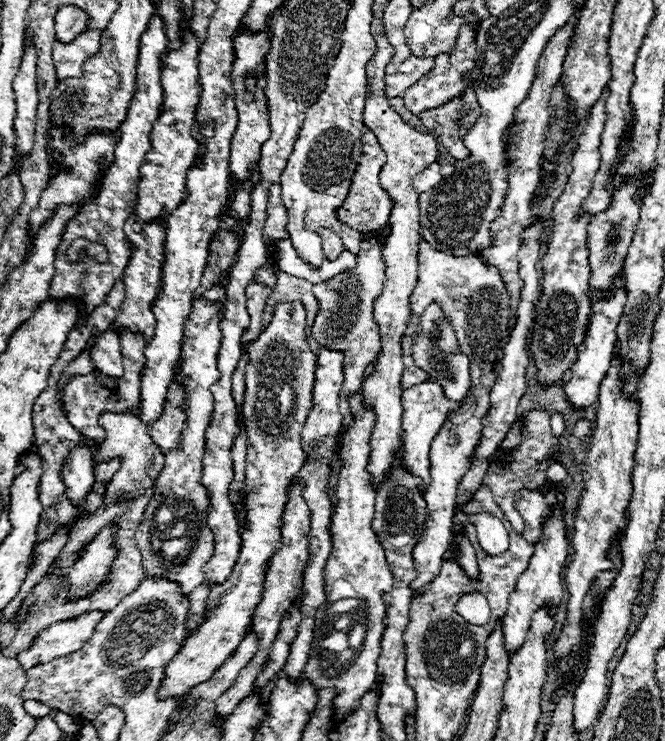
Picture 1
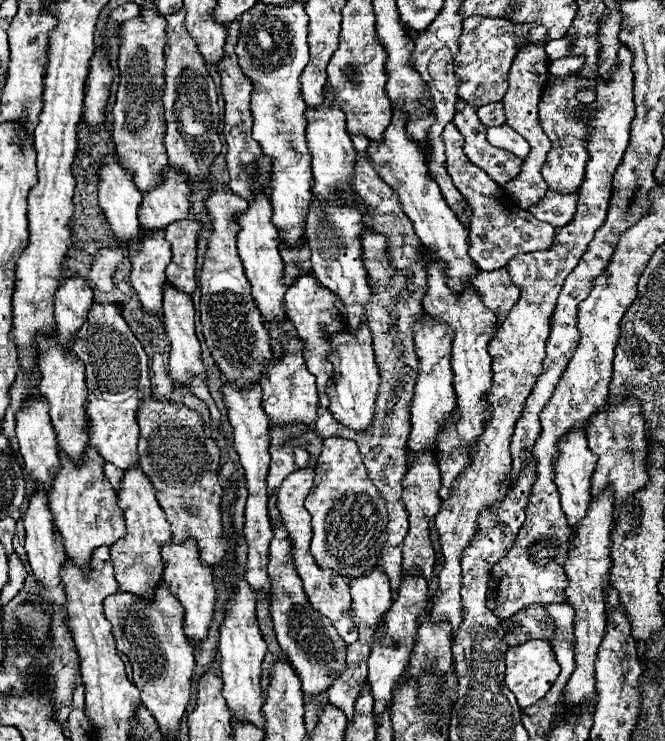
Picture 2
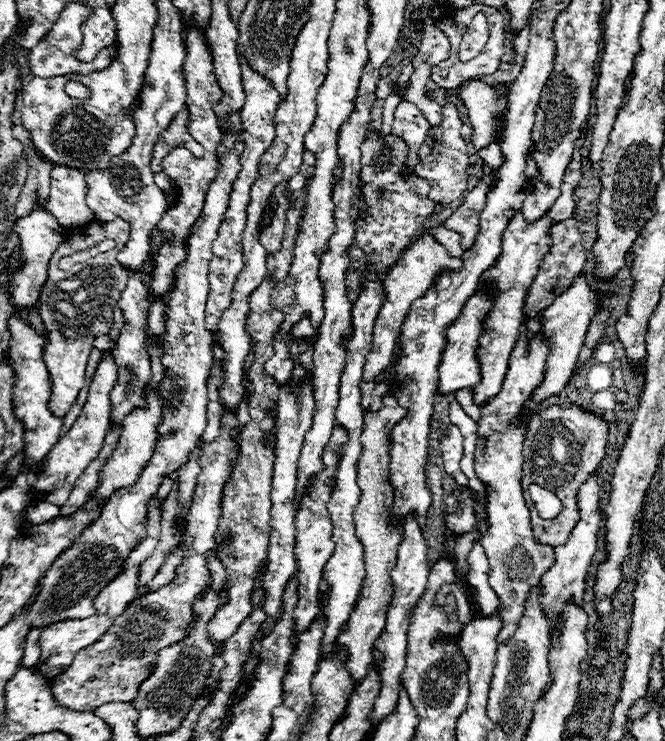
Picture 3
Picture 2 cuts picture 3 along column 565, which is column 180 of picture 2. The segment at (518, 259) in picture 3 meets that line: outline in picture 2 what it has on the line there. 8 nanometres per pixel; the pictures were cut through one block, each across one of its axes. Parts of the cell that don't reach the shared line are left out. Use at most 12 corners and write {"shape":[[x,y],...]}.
{"shape":[[168,168],[164,186],[144,194],[142,228],[158,232],[188,218],[184,176]]}

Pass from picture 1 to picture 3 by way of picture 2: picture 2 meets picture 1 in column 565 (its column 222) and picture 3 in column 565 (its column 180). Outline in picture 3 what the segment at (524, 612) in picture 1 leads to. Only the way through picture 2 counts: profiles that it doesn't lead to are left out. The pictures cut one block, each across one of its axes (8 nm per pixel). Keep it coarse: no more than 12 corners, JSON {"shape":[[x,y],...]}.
{"shape":[[574,404],[534,414],[522,444],[522,490],[554,492],[562,512],[534,540],[562,546],[578,490],[604,458],[608,426]]}

